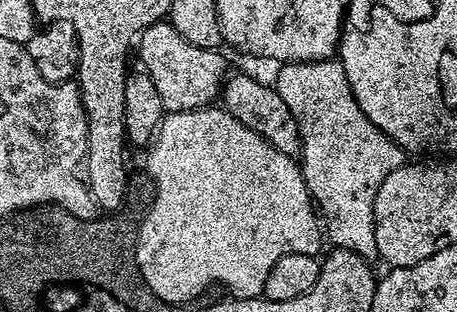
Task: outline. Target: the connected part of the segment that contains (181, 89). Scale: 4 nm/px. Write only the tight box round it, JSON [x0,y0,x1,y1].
[138,21,230,112]

